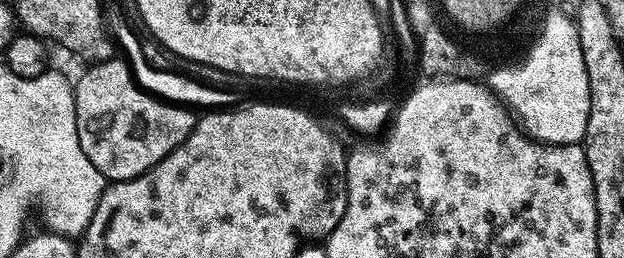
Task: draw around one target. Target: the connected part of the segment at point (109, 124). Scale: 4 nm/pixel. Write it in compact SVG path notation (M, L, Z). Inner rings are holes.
M123 59L100 61L87 67L73 85L75 130L81 151L85 151L89 163L111 183L140 177L161 163L161 159L185 143L197 120L196 114L140 87L130 68Z

